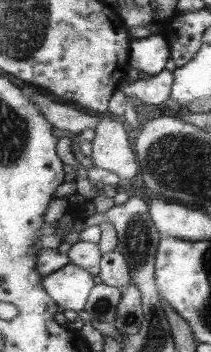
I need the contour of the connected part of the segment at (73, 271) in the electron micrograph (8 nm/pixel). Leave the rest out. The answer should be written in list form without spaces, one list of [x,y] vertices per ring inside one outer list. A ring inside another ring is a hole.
[[[67,265],[61,271],[43,279],[45,289],[61,305],[61,309],[85,311],[95,285],[95,275],[79,265]]]

